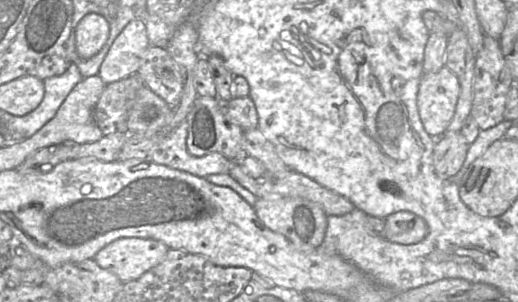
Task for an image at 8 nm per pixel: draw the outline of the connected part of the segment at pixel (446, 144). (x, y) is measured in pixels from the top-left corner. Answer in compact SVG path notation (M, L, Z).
M447 131L435 140L433 149L433 167L435 173L450 180L461 170L469 145L459 132Z

